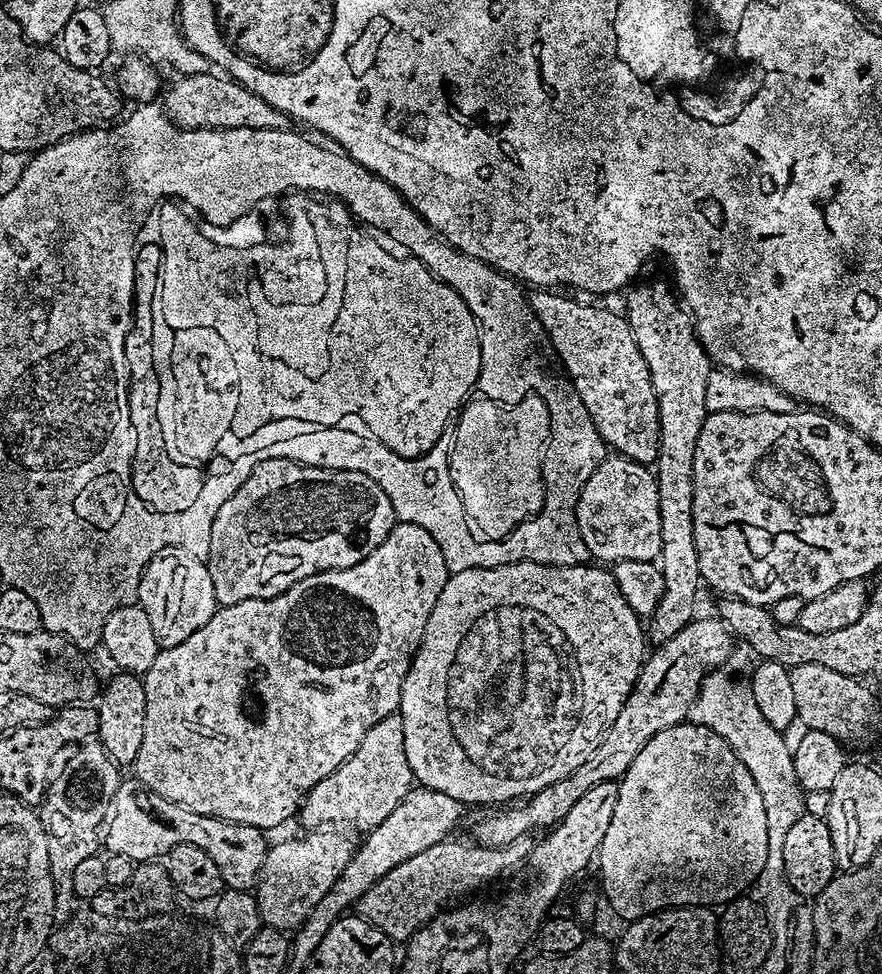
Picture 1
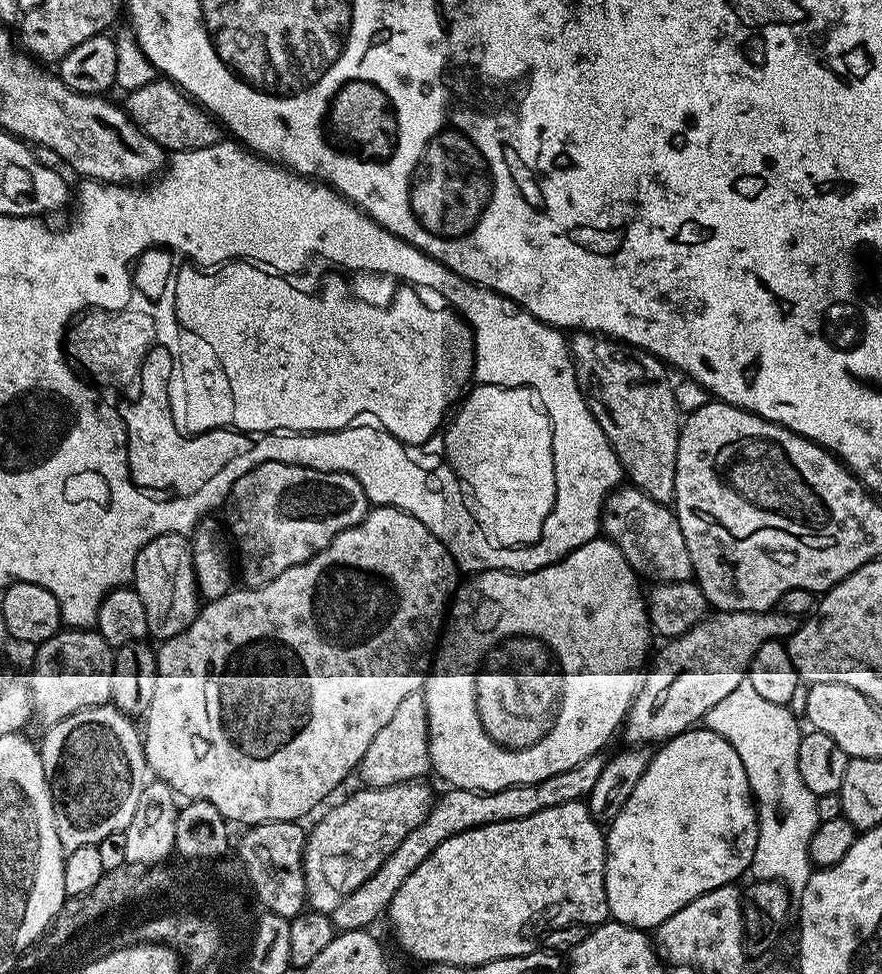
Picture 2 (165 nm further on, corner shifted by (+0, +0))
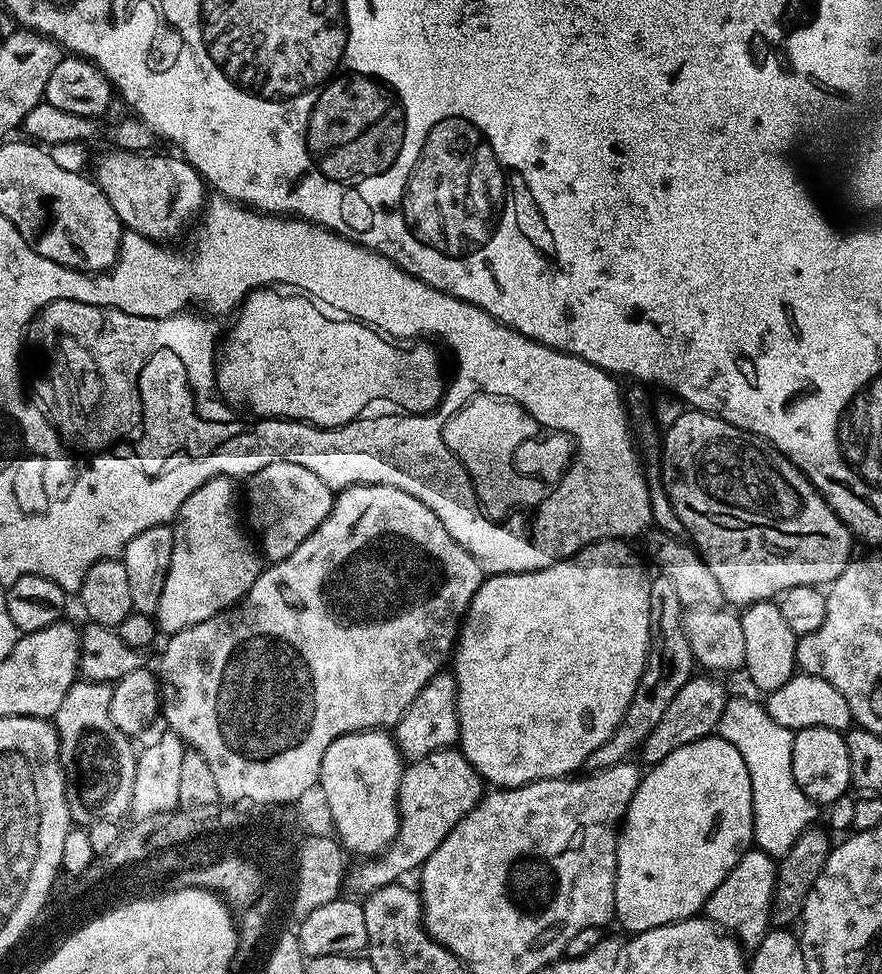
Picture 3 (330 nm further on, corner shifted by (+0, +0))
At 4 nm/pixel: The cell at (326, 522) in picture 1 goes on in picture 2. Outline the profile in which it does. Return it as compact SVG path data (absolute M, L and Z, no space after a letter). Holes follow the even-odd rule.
M267 460L258 465L254 470L242 474L238 482L230 490L226 497L226 509L228 508L228 528L236 539L236 552L240 555L240 568L238 564L238 576L249 588L261 588L268 584L278 574L306 562L312 556L316 556L342 530L350 530L350 526L358 526L362 518L368 515L370 505L368 491L362 490L360 480L350 474L341 472L323 472L307 468L301 464L287 464L277 460Z

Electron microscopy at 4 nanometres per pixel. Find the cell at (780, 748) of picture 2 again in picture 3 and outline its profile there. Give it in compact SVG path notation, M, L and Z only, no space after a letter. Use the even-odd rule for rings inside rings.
M733 695L720 719L718 734L734 745L746 762L746 770L750 770L755 847L773 858L785 856L801 834L817 823L818 812L818 805L806 798L798 782L794 782L793 729L778 726L763 703L755 704L744 696Z

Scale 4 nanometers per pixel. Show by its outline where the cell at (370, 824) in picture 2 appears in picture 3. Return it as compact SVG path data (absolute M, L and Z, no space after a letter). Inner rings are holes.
M445 746L437 752L431 752L425 756L417 756L405 767L400 785L398 786L398 798L396 805L400 811L400 828L396 831L396 837L391 844L375 858L365 859L356 869L349 871L346 876L346 884L350 889L360 892L356 894L367 894L378 890L387 884L395 884L401 879L403 872L419 869L434 854L434 850L444 847L444 839L470 814L470 810L479 802L480 797L485 795L486 784L474 770L474 766L465 758L464 753L456 746Z

